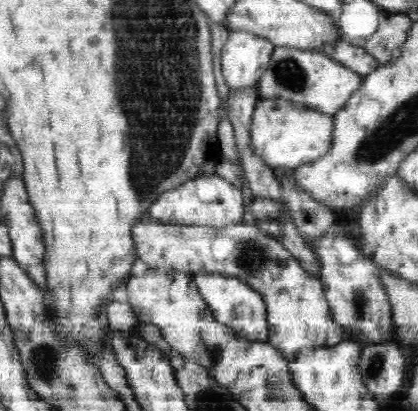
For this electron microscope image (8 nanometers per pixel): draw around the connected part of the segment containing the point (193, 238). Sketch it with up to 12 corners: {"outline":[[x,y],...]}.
{"outline":[[133,223],[151,270],[236,276],[291,357],[345,339],[322,283],[272,234]]}

